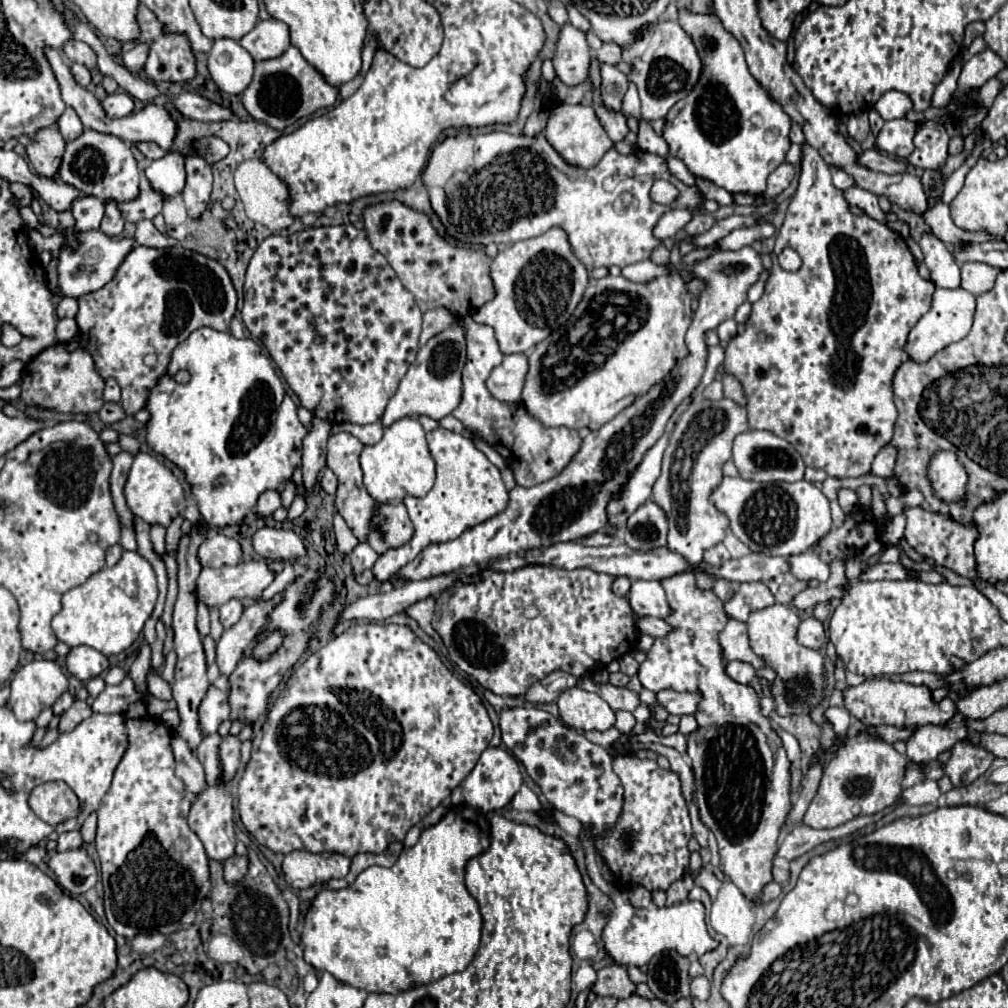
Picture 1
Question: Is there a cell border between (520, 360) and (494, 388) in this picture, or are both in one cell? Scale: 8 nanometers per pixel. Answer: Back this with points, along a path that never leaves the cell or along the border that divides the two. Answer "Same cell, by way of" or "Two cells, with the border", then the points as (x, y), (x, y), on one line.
Same cell, by way of (506, 392)

